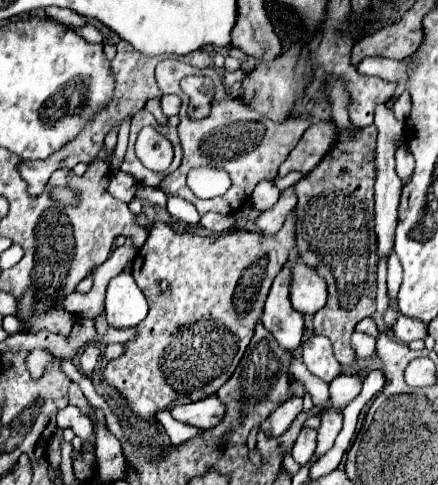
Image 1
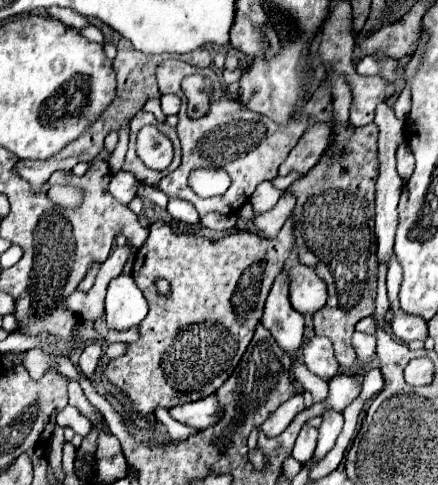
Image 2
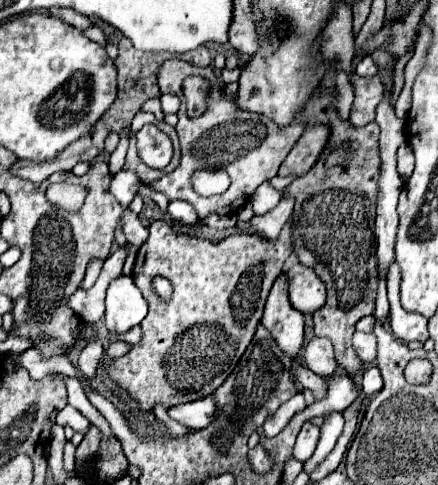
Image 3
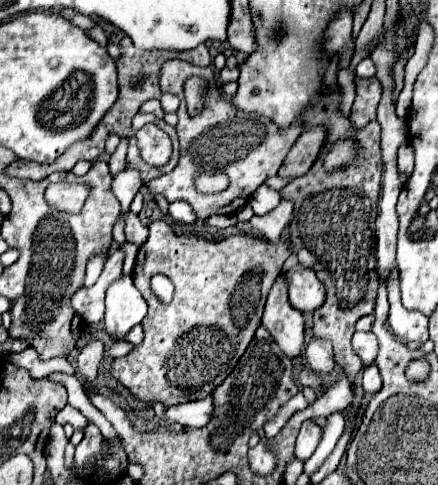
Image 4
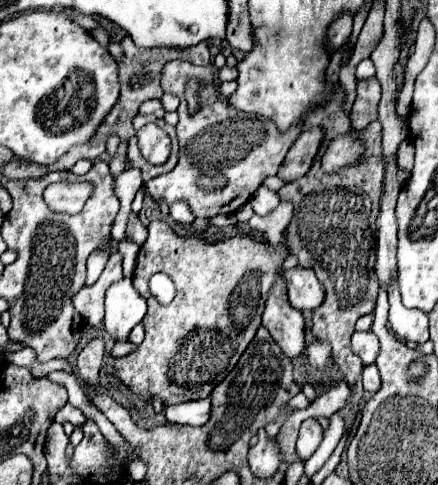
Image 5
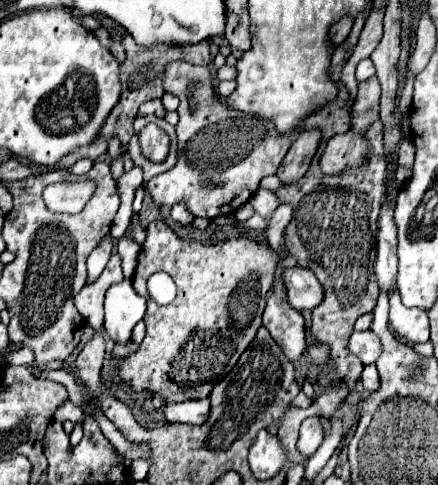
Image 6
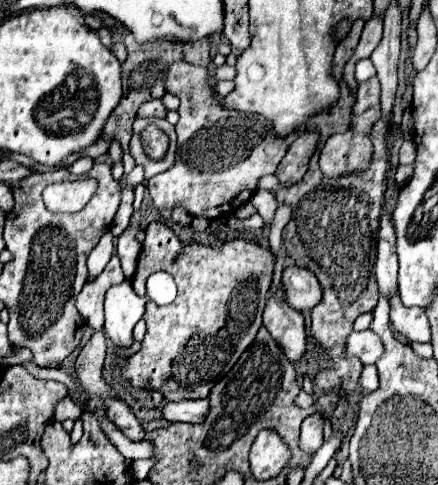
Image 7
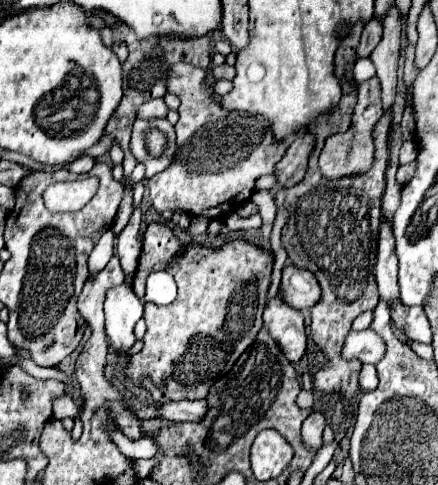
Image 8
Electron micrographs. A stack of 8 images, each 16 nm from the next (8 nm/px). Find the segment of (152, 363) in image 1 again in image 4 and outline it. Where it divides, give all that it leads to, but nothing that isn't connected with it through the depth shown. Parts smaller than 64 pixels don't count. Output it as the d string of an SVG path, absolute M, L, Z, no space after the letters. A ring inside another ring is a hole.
M154 220L150 224L148 240L138 250L132 274L136 288L148 302L148 314L142 320L144 340L136 344L132 352L112 362L110 376L118 380L124 388L128 388L128 392L142 402L142 408L150 408L156 402L162 402L168 408L174 404L210 396L214 388L220 386L224 378L234 370L246 346L254 338L256 328L260 326L266 296L274 280L282 272L284 260L290 256L288 236L290 230L286 226L276 244L268 240L256 240L256 236L250 234L236 234L220 242L208 242L206 238L198 236L176 236L164 220ZM154 274L164 274L172 278L174 298L170 304L162 304L154 296L150 288L150 278Z

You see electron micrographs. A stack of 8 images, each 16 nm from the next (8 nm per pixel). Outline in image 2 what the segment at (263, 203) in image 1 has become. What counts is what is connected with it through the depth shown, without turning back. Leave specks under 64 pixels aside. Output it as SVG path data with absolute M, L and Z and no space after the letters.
M262 182L262 184L254 190L254 194L250 196L250 202L252 202L254 210L262 214L262 212L266 212L266 210L270 210L270 208L276 206L280 194L282 194L282 192L280 192L278 188L274 188L272 182Z

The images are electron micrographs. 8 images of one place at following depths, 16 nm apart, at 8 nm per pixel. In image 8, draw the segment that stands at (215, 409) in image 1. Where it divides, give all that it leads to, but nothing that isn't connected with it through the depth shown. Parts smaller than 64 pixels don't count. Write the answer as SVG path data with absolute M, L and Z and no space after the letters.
M164 400L158 406L160 416L170 422L202 422L206 410L208 410L206 400L180 400L180 402Z

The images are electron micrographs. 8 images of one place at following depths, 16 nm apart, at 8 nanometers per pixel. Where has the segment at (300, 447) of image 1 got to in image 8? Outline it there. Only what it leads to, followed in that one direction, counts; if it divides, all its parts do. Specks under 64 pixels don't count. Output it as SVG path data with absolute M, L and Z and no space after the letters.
M322 412L310 414L302 424L302 448L312 452L322 446L322 430L326 426L326 416Z

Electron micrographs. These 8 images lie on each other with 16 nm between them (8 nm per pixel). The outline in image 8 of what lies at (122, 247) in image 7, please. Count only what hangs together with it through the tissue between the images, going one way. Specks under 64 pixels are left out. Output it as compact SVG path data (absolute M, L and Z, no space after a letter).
M136 208L130 216L130 222L128 226L124 228L124 232L118 236L118 244L116 244L116 254L122 262L122 270L126 276L132 276L134 270L136 270L136 264L138 264L138 256L140 256L140 240L136 238L138 236L138 230L140 230L140 210Z

